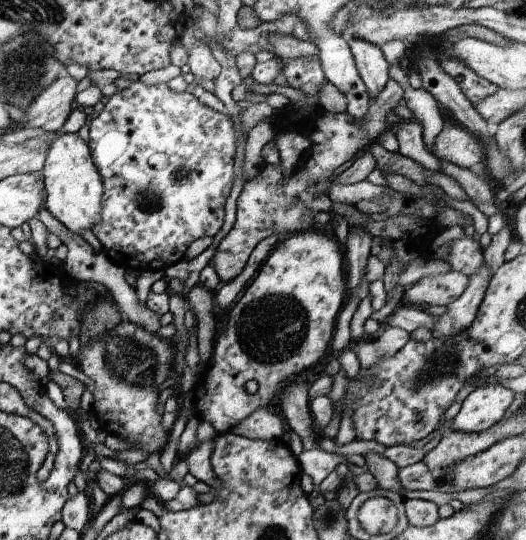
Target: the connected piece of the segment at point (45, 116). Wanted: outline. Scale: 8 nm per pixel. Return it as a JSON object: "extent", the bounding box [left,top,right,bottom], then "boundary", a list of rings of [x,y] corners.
{"extent":[21,76,77,130],"boundary":[[[70,76],[56,78],[25,107],[25,122],[21,127],[60,130],[72,111],[70,103],[75,100],[77,83]]]}

